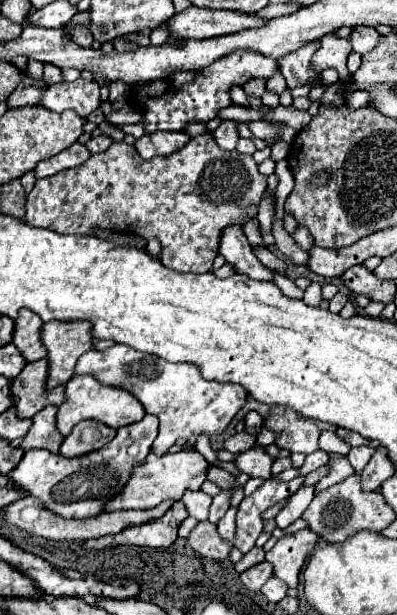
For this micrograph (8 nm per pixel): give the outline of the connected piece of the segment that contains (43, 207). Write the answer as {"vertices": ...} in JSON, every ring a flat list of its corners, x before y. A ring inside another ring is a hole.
{"vertices":[[209,131,191,137,189,143,173,155,157,155,149,161,141,159,133,145,127,145,125,141,113,141,107,151,91,155,81,167,61,171,49,179,37,179,33,191,27,195,25,221,33,227,45,227,57,233,89,235,91,227,97,225,139,235,143,239,155,237,163,247,161,263,165,267,177,273,207,273,213,265,213,259,217,257,221,231,233,223,243,225,245,217,255,217,265,187,267,181,259,175,255,161,249,155,219,149]]}

